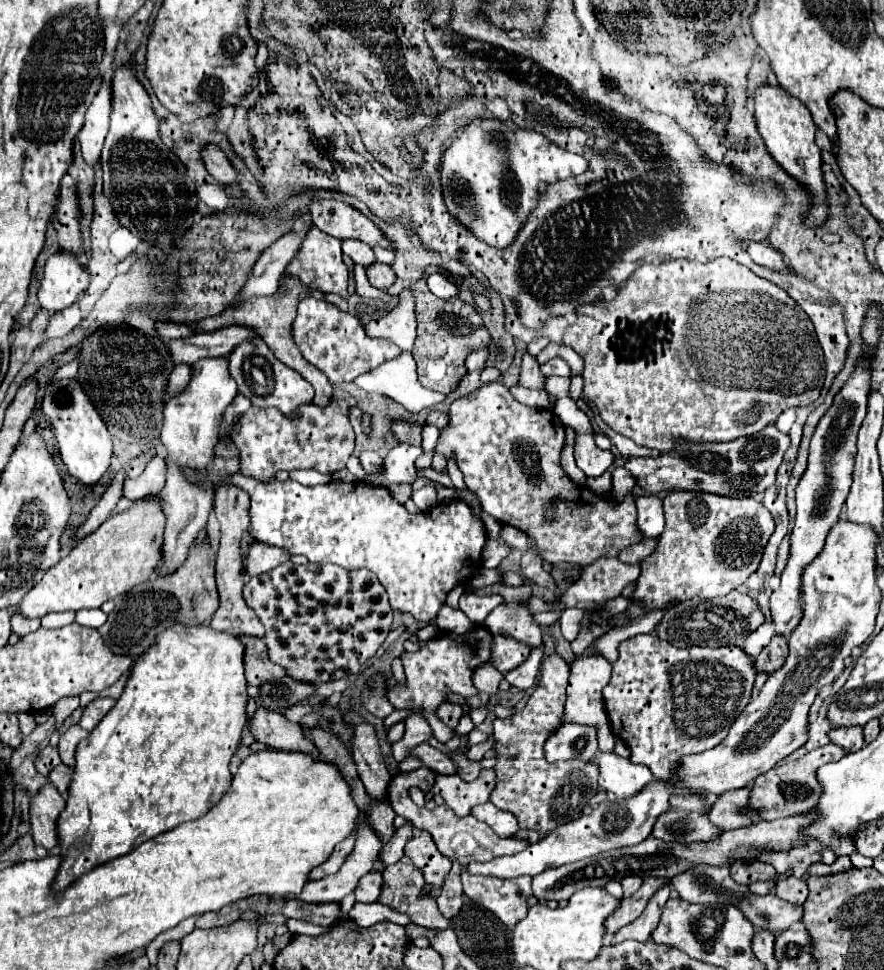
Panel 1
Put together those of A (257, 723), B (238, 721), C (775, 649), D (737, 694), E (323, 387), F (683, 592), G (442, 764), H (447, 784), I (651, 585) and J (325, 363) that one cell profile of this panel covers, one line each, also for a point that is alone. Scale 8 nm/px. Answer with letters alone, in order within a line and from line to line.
A
B
C
D
E
F I
G
H
J

